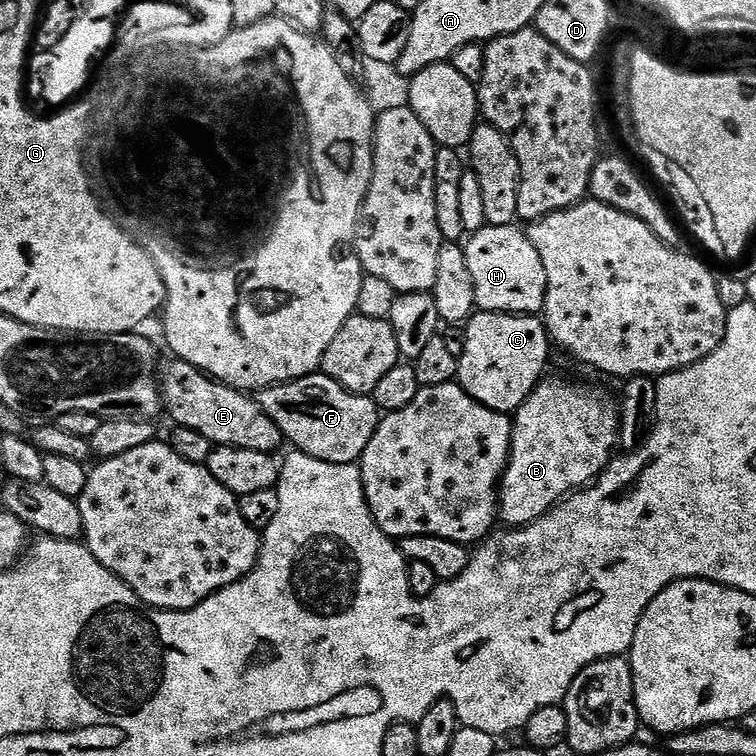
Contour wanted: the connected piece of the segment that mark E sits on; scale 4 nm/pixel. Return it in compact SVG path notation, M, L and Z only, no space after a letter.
M169 359L169 364L159 369L158 379L160 382L160 395L163 407L166 409L166 416L173 421L173 425L198 430L198 434L206 434L214 446L221 448L241 448L242 450L258 450L259 452L275 453L279 444L285 443L284 435L273 419L265 410L259 406L256 398L249 393L241 392L238 388L232 388L228 384L221 384L218 380L213 380L205 372L199 372L194 366L190 366L185 360Z

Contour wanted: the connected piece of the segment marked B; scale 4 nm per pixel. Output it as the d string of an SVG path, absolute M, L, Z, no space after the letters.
M541 379L535 390L528 395L526 402L516 409L512 422L512 449L508 451L508 464L504 467L504 477L500 479L498 489L498 516L501 521L505 520L505 525L512 528L523 528L526 524L532 524L538 518L545 516L552 508L556 507L561 500L572 495L573 492L587 488L595 481L596 477L608 467L618 448L618 437L620 434L620 410L618 400L615 395L611 396L604 388L595 388L592 384L575 384L572 380L548 380Z

